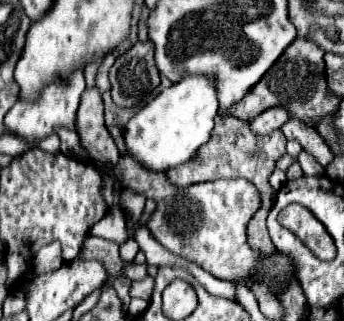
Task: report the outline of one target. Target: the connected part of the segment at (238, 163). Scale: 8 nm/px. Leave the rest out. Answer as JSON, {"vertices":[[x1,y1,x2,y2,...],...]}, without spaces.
{"vertices":[[218,115,218,123,214,125,210,143,206,143,206,147,202,147,202,151,198,151,194,161,184,163,182,167,174,167,174,169,166,171,166,175,168,175,168,181,176,187,188,187,194,183,216,181,216,179,238,179,238,177,244,177,250,183,254,183,262,195,262,209,258,211,258,215,254,215,254,219,250,219,248,239,256,251,260,251,262,255,272,255,276,251,276,247,268,237,266,215,274,203,274,191,268,185,268,177,274,171,276,161,284,155,284,151,286,151,286,137,280,131,274,131,274,135,266,135,266,139,258,139,256,135,250,135,248,123,236,121,232,115,226,115,226,117]]}

